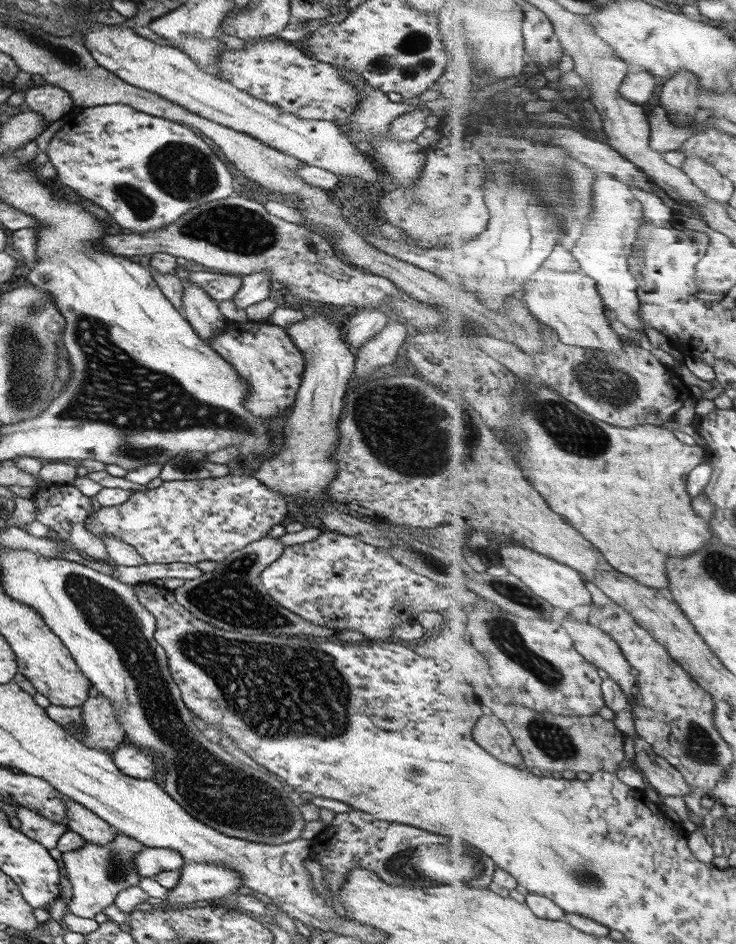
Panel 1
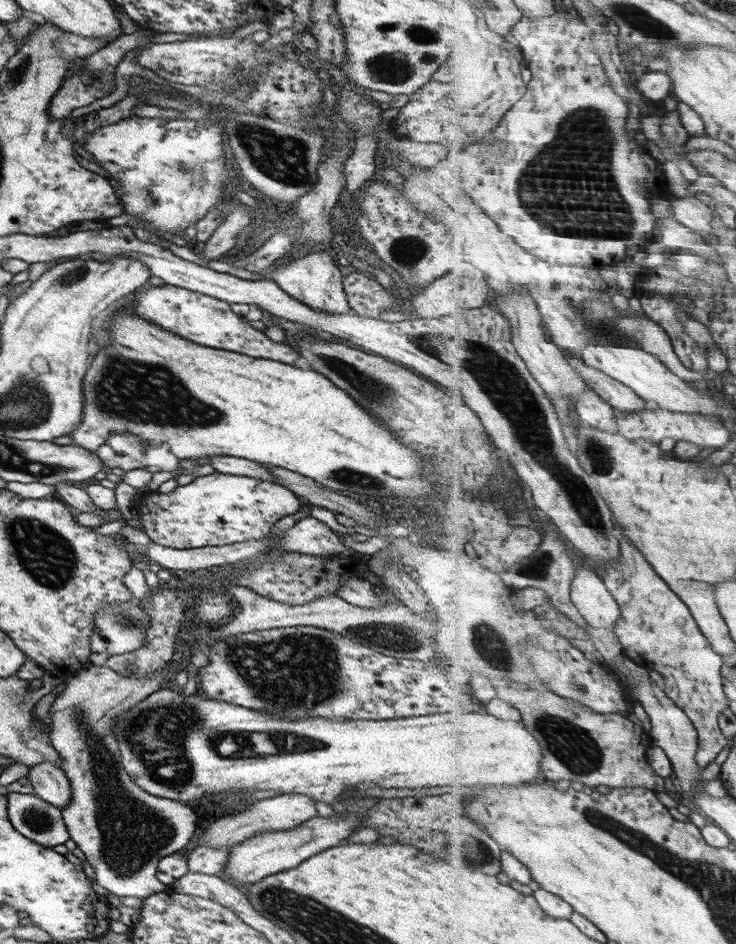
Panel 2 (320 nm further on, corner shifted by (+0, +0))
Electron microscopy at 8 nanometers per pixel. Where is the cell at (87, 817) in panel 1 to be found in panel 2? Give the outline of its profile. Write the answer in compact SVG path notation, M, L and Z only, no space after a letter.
M48 762L33 765L26 775L37 797L62 809L70 799L70 784L58 766Z

